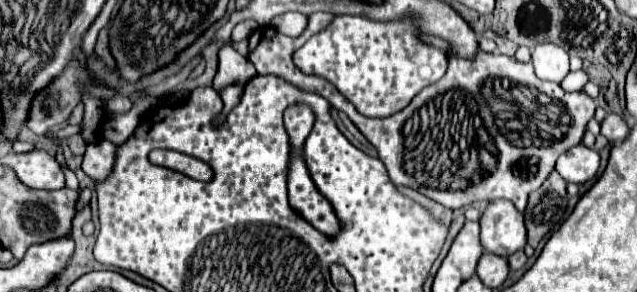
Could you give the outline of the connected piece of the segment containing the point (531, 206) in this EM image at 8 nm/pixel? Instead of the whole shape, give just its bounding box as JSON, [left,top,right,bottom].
[525,170,567,248]

